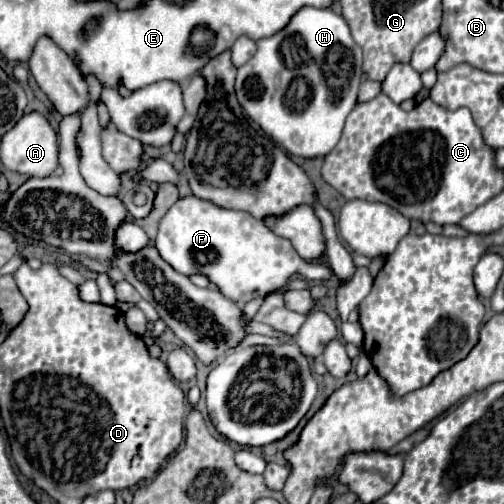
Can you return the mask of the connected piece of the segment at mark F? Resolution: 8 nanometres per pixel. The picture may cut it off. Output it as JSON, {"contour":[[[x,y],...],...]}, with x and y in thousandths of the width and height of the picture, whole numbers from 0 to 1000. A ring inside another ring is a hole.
{"contour":[[[385,387],[353,395],[349,407],[341,407],[317,435],[310,494],[353,542],[409,546],[440,585],[476,605],[563,569],[587,542],[603,546],[607,558],[639,554],[635,526],[607,522],[583,498],[579,482],[544,466],[524,438],[504,435],[484,419],[433,411],[421,399],[405,399]]]}

